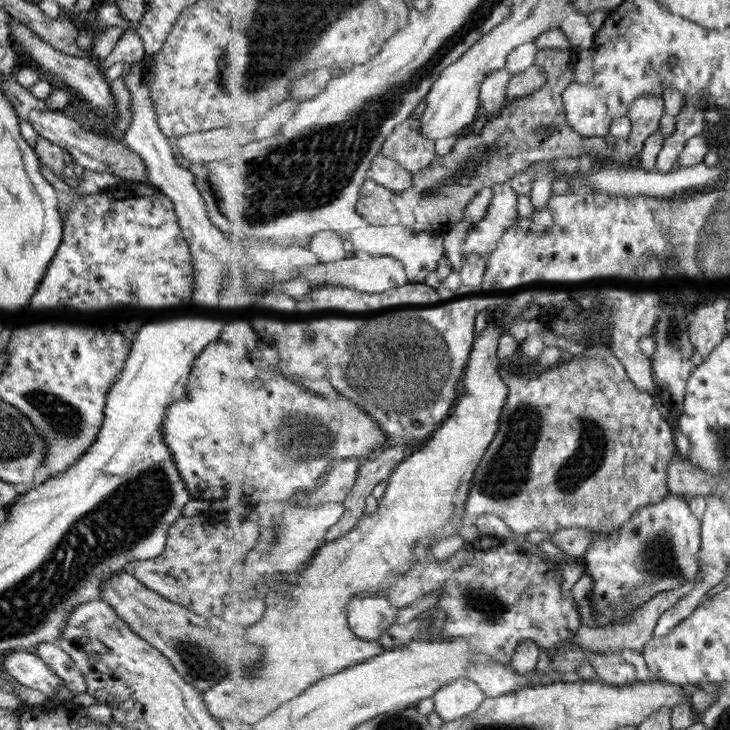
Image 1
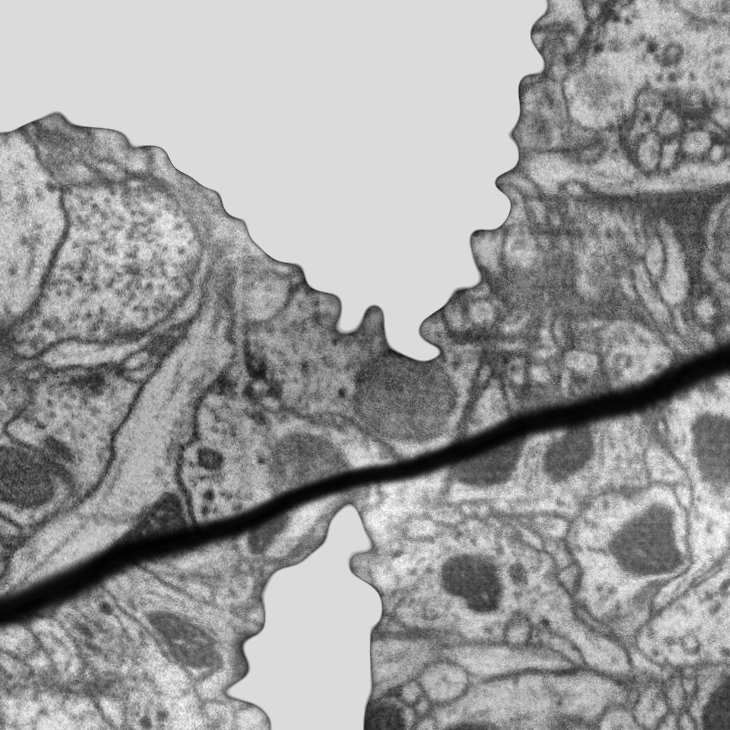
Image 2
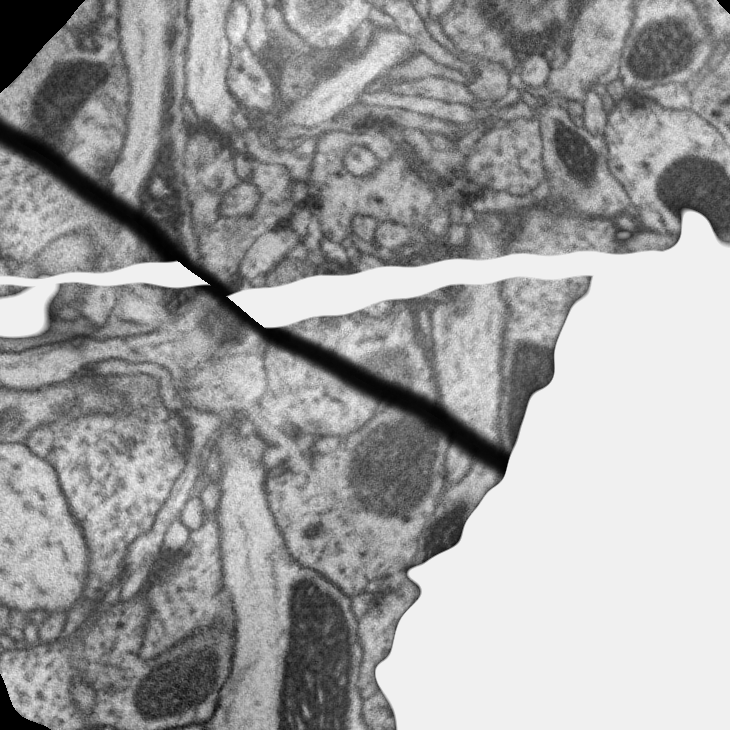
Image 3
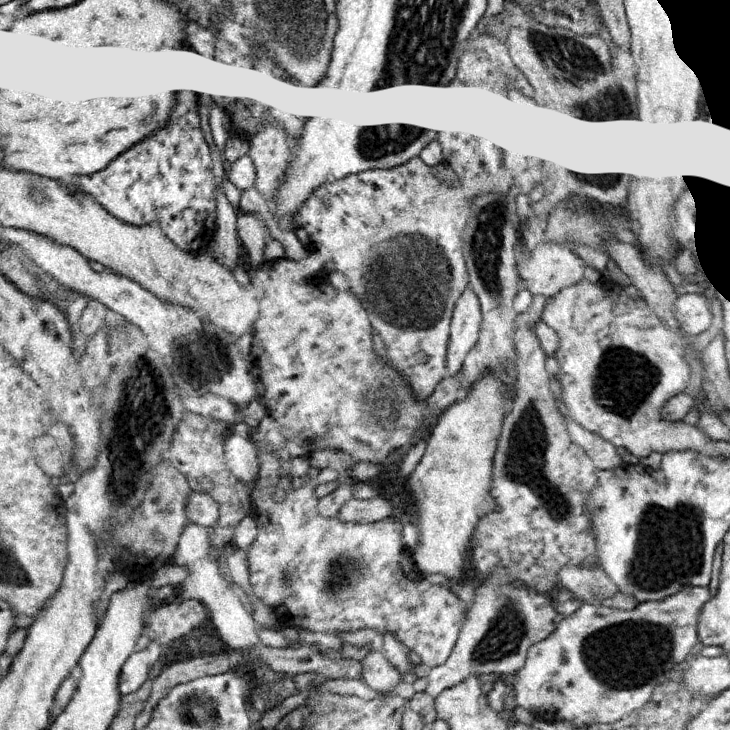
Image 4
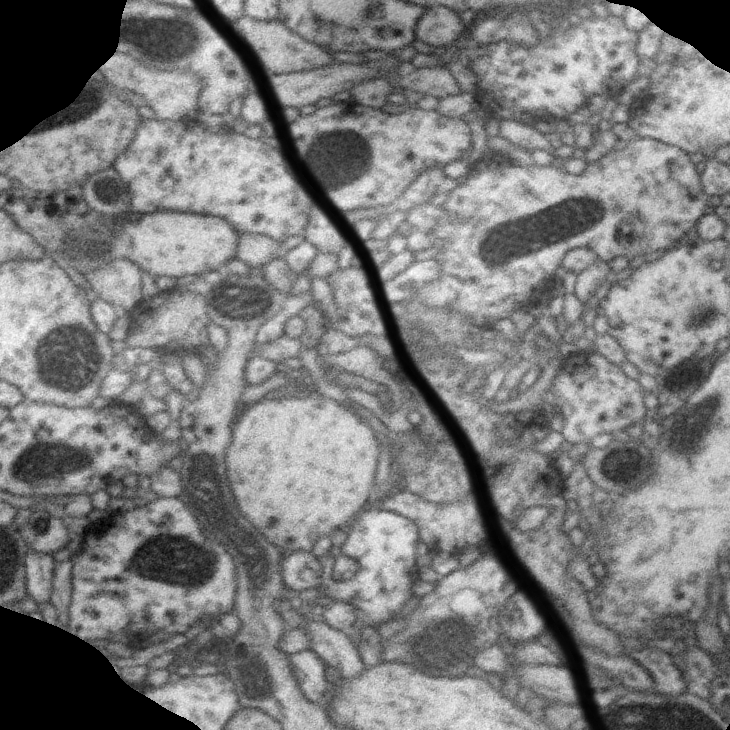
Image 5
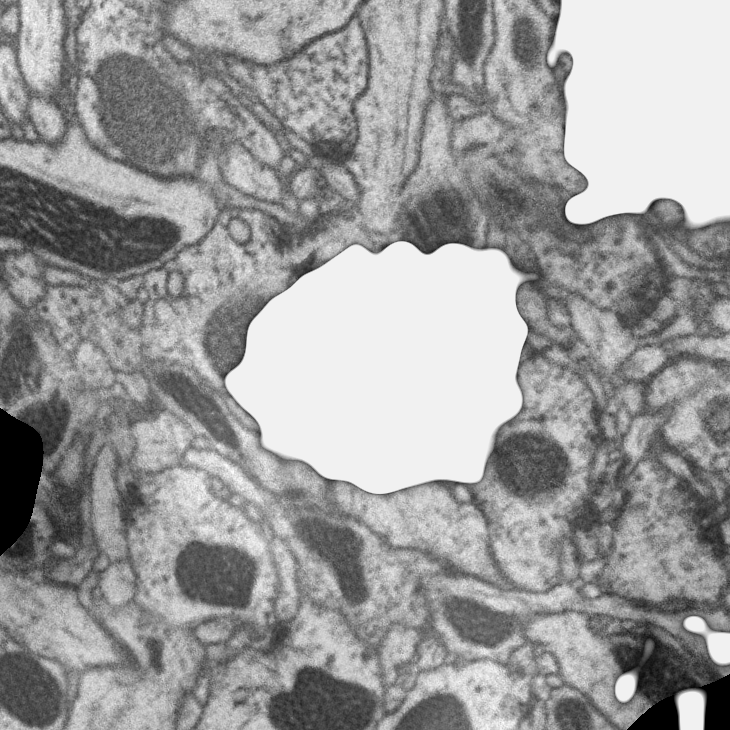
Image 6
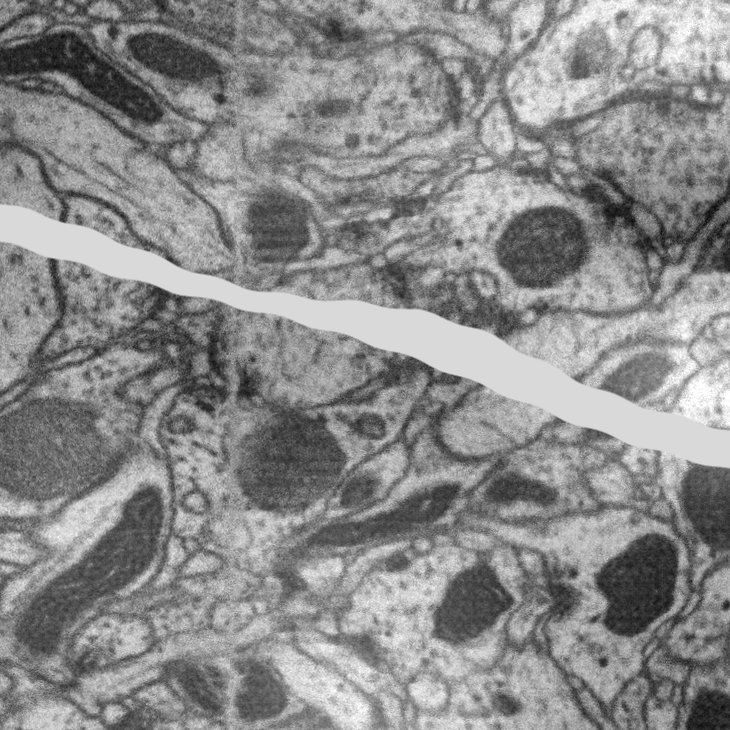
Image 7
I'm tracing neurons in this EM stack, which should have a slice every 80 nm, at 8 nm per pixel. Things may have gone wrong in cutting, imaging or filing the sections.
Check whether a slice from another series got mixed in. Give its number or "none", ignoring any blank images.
5

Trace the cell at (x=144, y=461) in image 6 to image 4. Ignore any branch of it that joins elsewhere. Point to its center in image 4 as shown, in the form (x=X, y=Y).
(x=548, y=271)

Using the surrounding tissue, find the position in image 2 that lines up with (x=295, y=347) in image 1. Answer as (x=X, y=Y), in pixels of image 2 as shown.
(x=299, y=380)

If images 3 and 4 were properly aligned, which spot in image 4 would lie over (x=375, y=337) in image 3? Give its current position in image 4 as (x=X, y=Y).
(x=362, y=449)

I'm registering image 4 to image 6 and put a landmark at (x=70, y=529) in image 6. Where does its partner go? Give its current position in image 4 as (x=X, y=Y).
(x=666, y=246)

